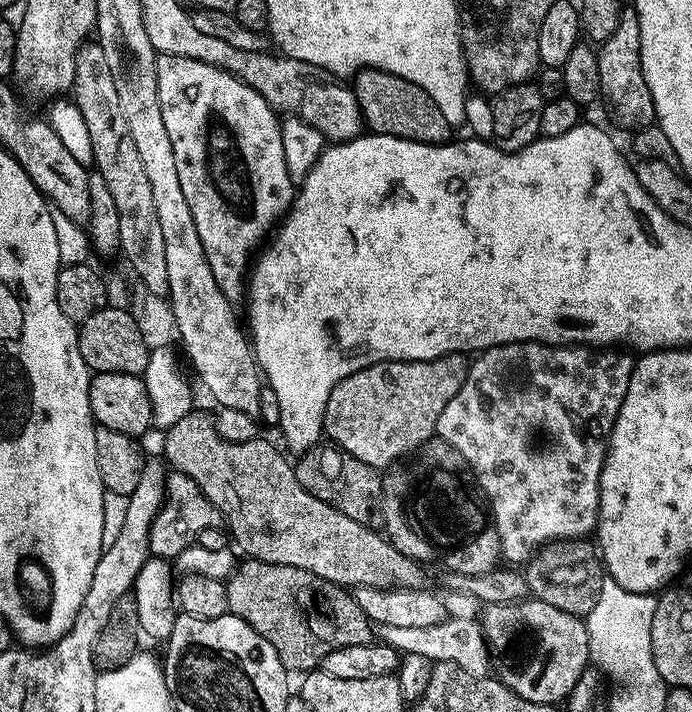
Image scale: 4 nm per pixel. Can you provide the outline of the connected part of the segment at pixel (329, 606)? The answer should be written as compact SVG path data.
M255 558L247 561L244 569L233 571L228 577L228 612L242 618L258 634L262 634L274 646L281 660L289 669L304 668L312 670L323 661L326 654L335 648L348 648L352 644L373 643L374 624L368 615L359 608L359 602L351 591L340 586L326 586L325 581L318 579L306 570L294 566L267 564Z

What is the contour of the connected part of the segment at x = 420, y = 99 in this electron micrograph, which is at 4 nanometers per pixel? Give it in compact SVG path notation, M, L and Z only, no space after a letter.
M369 68L355 73L354 91L356 100L364 110L367 127L381 136L400 136L403 140L413 140L419 144L446 144L453 139L453 125L446 122L442 110L414 82L398 78L398 74L384 72L380 68Z

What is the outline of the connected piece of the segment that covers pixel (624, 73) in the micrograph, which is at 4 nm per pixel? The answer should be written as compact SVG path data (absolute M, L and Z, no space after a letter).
M625 10L617 28L614 29L614 34L610 34L610 38L602 41L598 48L598 74L603 103L608 103L613 118L622 127L632 128L631 130L653 127L656 118L654 98L642 74L641 46L642 30L638 26L636 13L632 10Z

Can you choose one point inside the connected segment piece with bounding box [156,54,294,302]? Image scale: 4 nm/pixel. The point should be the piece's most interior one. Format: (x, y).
(227, 143)

